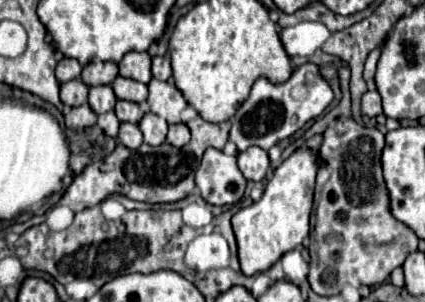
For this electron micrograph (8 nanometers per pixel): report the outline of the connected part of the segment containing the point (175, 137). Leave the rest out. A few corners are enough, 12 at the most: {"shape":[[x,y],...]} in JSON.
{"shape":[[171,124],[167,142],[175,148],[191,140],[187,124]]}

